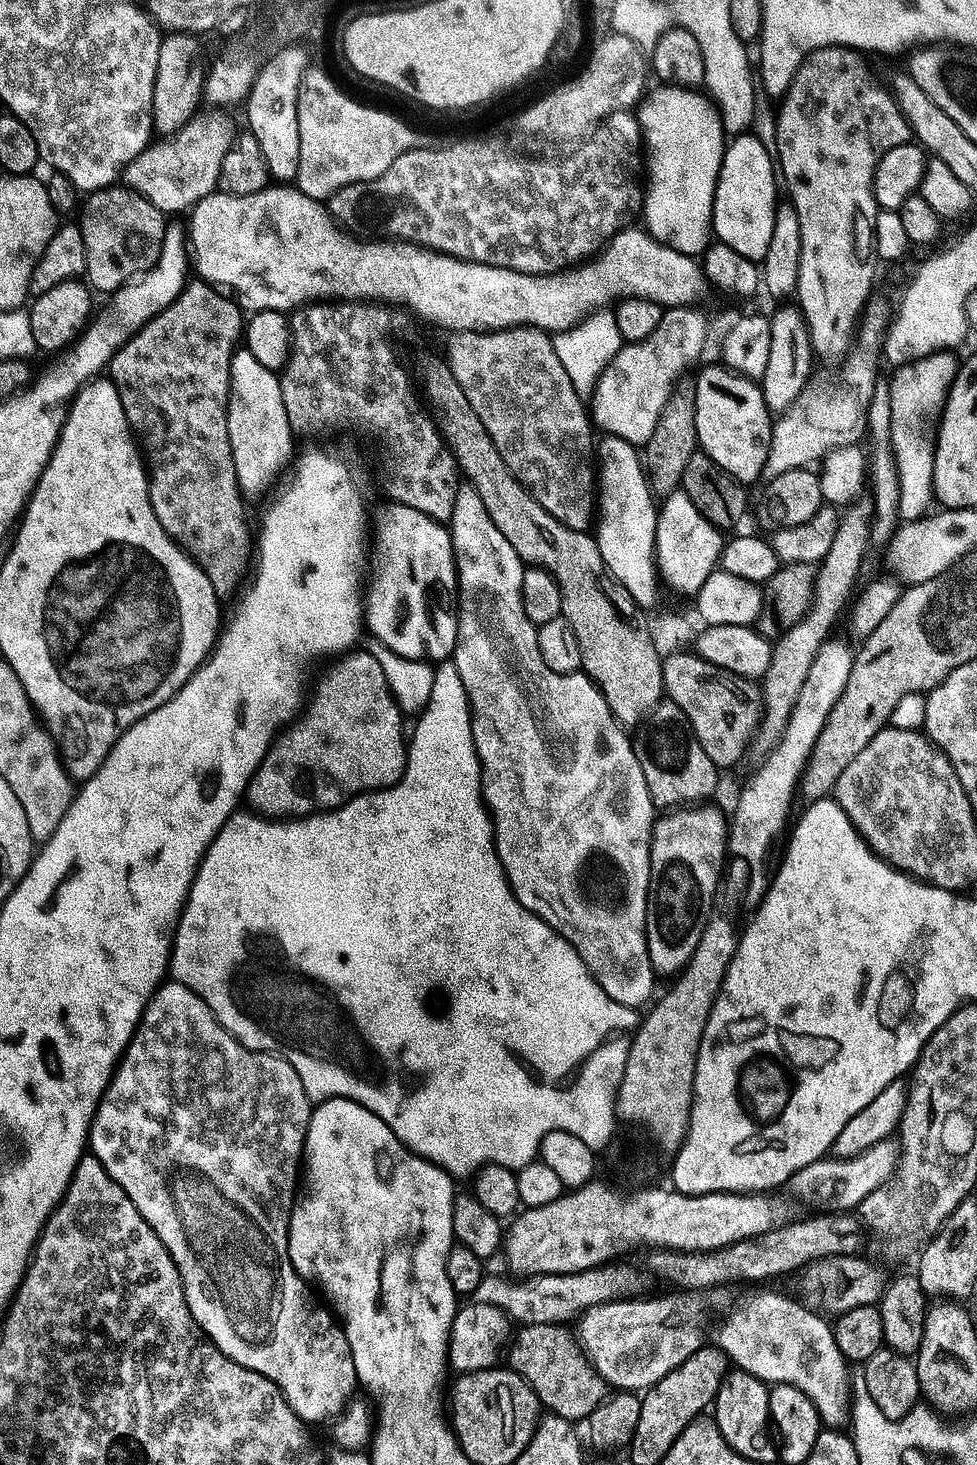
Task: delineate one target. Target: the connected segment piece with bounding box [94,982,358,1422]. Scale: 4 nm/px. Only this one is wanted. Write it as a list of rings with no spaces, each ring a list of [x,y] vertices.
[[[168,982],[161,987],[157,992],[152,1003],[137,1031],[135,1039],[132,1040],[132,1045],[128,1047],[127,1053],[114,1077],[114,1083],[106,1097],[106,1107],[102,1112],[102,1119],[99,1121],[98,1128],[104,1131],[104,1137],[96,1144],[95,1155],[102,1162],[102,1166],[110,1174],[110,1178],[122,1188],[122,1190],[130,1198],[130,1202],[142,1214],[142,1218],[154,1230],[156,1237],[162,1242],[162,1246],[166,1248],[169,1255],[172,1256],[172,1261],[176,1264],[176,1268],[180,1272],[181,1278],[184,1280],[184,1293],[186,1294],[186,1302],[192,1311],[192,1317],[195,1318],[197,1326],[201,1332],[216,1345],[216,1348],[222,1354],[226,1354],[226,1358],[230,1358],[234,1362],[238,1362],[238,1366],[246,1366],[250,1370],[254,1370],[265,1376],[266,1379],[274,1381],[276,1385],[283,1392],[284,1397],[288,1399],[288,1405],[296,1411],[296,1415],[300,1416],[305,1422],[313,1422],[312,1420],[328,1420],[339,1417],[341,1413],[347,1409],[348,1405],[353,1403],[355,1392],[358,1392],[358,1381],[356,1379],[356,1367],[354,1366],[354,1358],[350,1350],[350,1342],[346,1338],[343,1327],[338,1323],[337,1317],[333,1315],[327,1307],[319,1308],[316,1305],[316,1300],[312,1297],[312,1292],[309,1285],[306,1283],[303,1276],[296,1273],[296,1267],[292,1265],[292,1259],[288,1253],[290,1246],[290,1232],[292,1230],[292,1213],[294,1207],[298,1202],[298,1189],[302,1184],[302,1165],[304,1162],[304,1147],[306,1147],[306,1138],[310,1130],[310,1122],[312,1121],[312,1113],[314,1105],[308,1099],[306,1090],[302,1086],[302,1078],[298,1078],[298,1074],[294,1070],[294,1066],[289,1064],[287,1060],[270,1052],[252,1052],[245,1044],[239,1044],[225,1028],[220,1025],[218,1018],[210,1010],[210,1006],[206,1006],[206,1002],[202,998],[198,998],[198,994],[194,994],[194,990],[190,990],[186,986],[177,984],[175,982]]]

